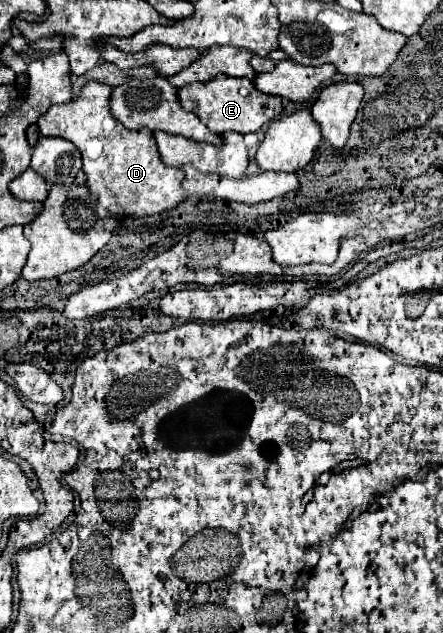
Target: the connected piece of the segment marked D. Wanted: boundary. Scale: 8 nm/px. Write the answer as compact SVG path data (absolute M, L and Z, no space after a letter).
M89 81L75 101L49 107L49 111L39 117L37 125L43 137L61 137L79 149L91 195L115 215L114 232L125 219L149 217L175 209L179 203L187 201L189 195L181 185L185 179L183 169L169 169L161 163L153 133L149 129L129 131L111 115L111 91L109 85Z

